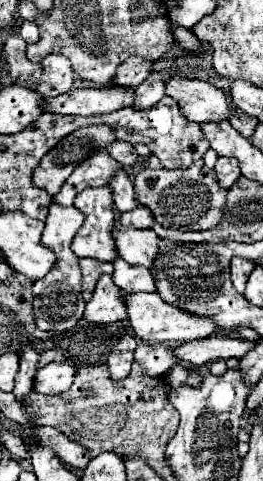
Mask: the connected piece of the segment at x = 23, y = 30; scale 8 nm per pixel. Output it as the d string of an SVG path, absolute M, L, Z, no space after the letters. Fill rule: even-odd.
M24 21L24 23L22 23L22 27L20 27L20 35L24 37L26 43L36 43L36 41L40 39L40 35L38 35L38 27L36 27L36 23L32 23L32 21Z

